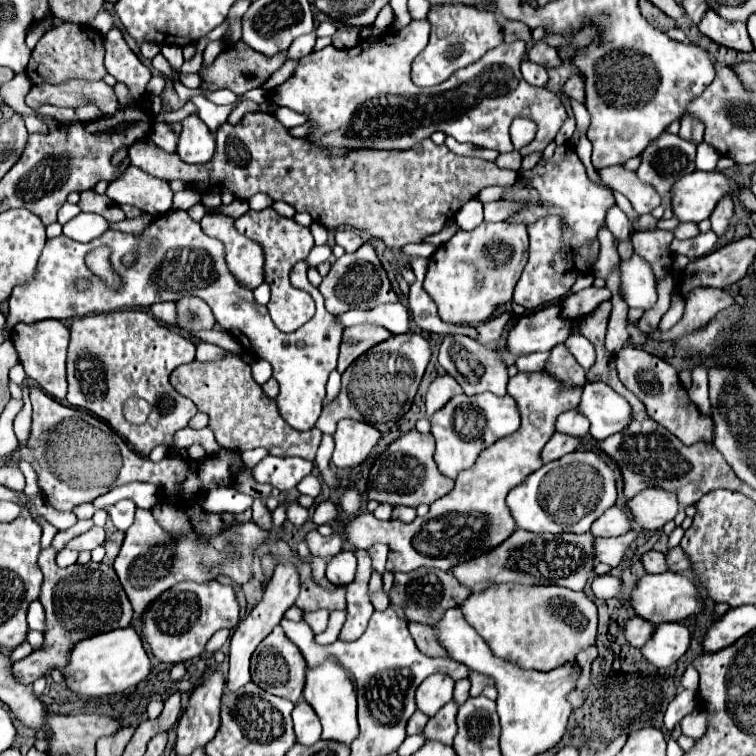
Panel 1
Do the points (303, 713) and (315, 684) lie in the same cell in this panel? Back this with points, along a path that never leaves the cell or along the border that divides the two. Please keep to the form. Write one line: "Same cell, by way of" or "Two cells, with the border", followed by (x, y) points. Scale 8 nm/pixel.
Two cells, with the border (302, 698), (306, 699), (306, 702), (314, 708), (320, 719), (322, 727), (321, 739)

